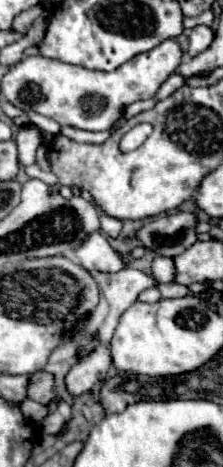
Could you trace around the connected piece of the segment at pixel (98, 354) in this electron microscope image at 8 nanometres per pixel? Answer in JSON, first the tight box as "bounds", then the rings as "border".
{"bounds":[66,344,112,398],"border":[[[98,344],[92,354],[78,360],[72,366],[72,370],[66,374],[66,390],[74,398],[82,396],[84,392],[92,390],[96,384],[106,380],[106,372],[110,366],[112,366],[110,350],[102,344]]]}

